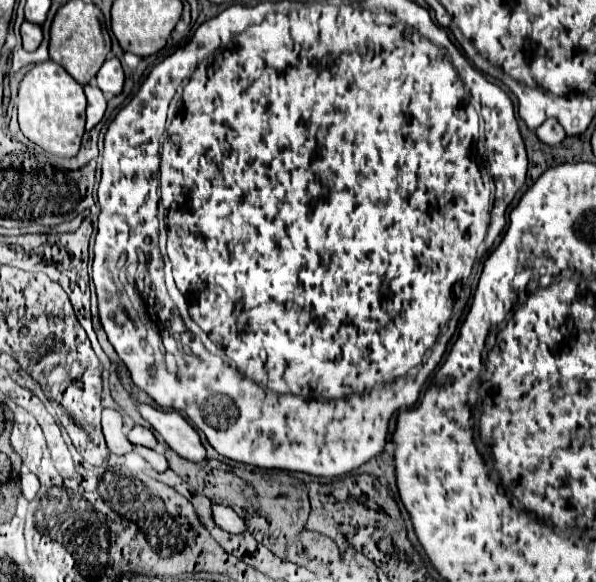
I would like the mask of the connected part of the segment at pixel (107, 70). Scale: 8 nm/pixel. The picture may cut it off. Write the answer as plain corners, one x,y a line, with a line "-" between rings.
115,56
107,58
97,74
97,86
103,90
105,96
111,98
111,96
121,94
123,82
125,82
125,74
123,74
119,58
115,58

